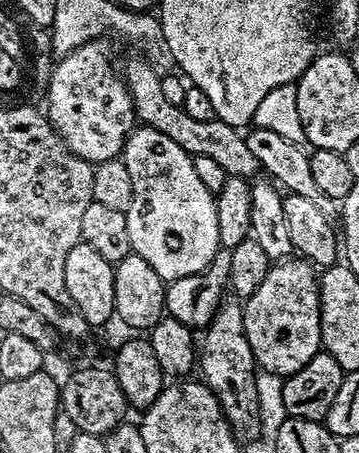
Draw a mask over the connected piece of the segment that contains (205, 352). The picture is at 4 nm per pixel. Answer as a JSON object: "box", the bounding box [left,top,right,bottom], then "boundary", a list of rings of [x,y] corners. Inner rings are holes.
{"box":[197,296,260,435],"boundary":[[[224,296],[212,320],[201,334],[201,345],[197,350],[197,364],[202,381],[215,395],[223,409],[228,424],[236,435],[258,435],[260,432],[257,367],[253,348],[249,348],[249,336],[245,336],[243,302],[234,296]]]}

